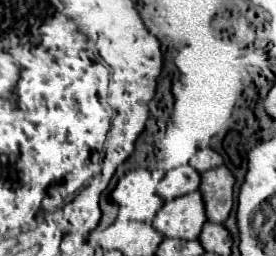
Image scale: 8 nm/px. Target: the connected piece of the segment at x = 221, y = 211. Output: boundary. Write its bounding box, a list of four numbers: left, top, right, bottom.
[201,166,235,224]

